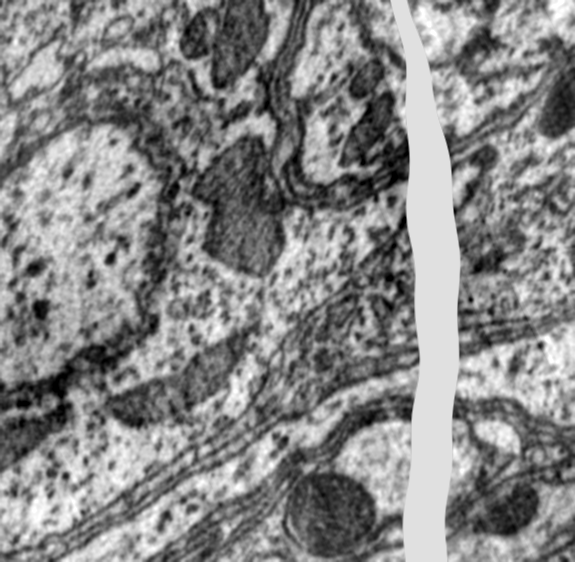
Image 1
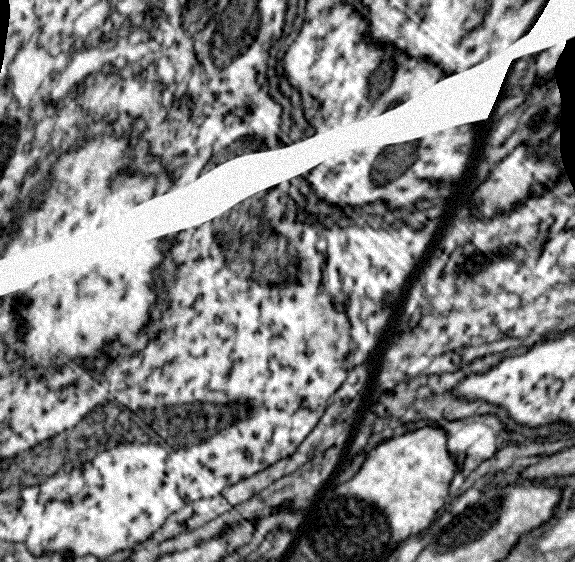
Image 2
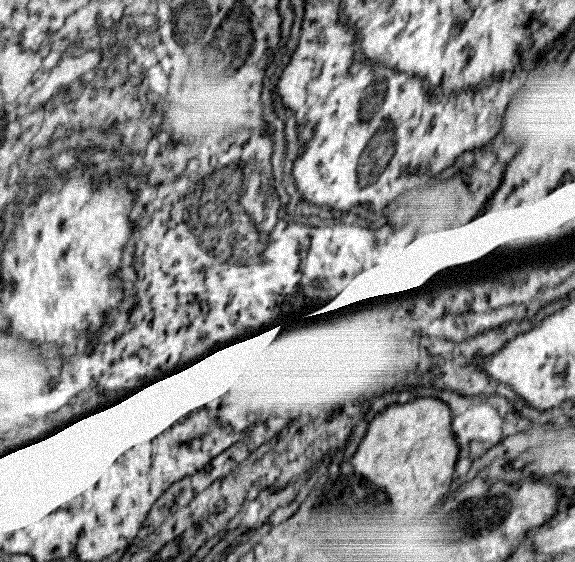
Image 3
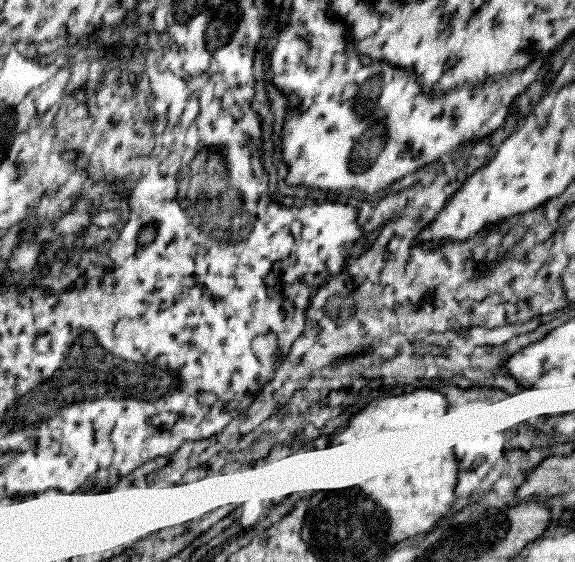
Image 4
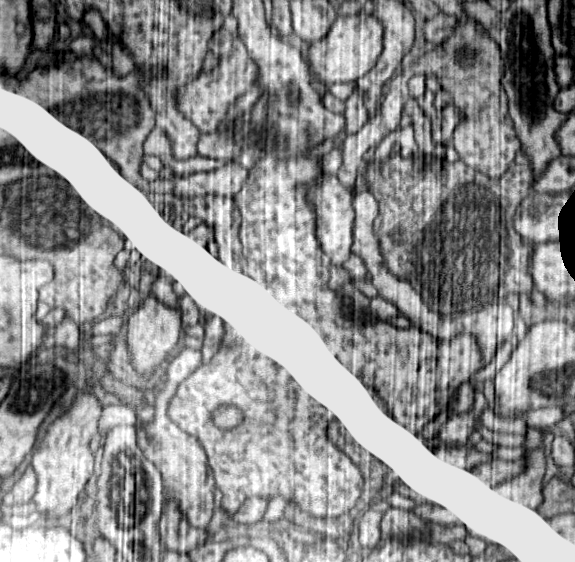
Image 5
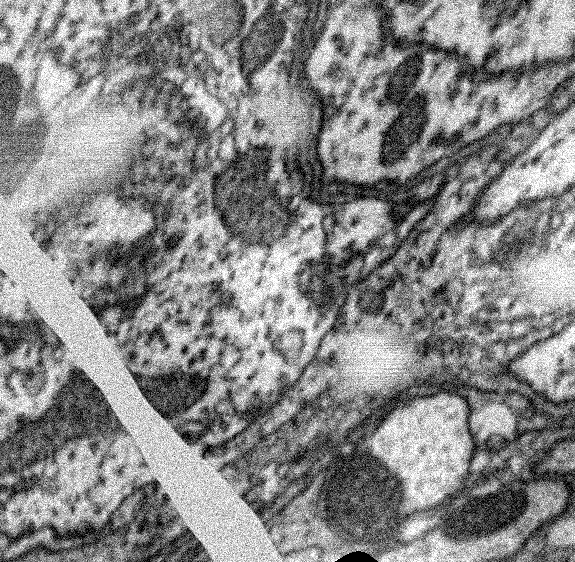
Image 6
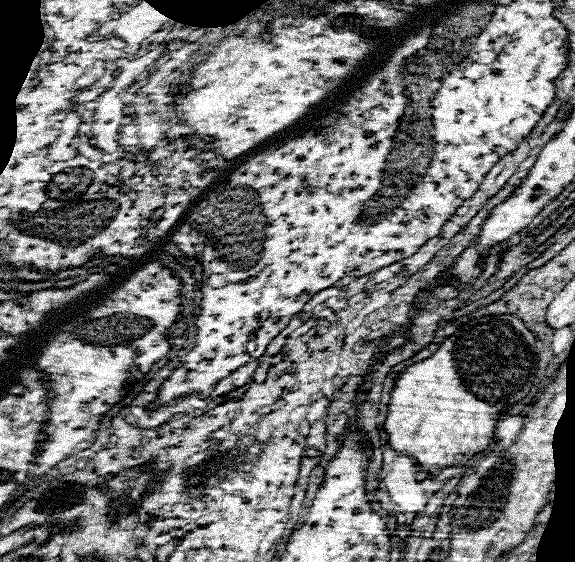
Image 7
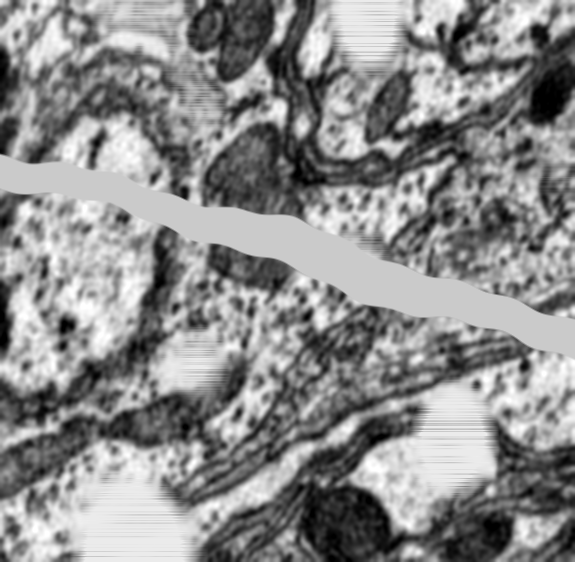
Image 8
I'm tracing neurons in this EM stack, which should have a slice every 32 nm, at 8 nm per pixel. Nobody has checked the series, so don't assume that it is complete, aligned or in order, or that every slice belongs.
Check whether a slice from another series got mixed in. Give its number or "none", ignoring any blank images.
5

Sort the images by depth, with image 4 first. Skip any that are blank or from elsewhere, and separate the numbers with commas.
4, 6, 3, 2, 7, 8, 1

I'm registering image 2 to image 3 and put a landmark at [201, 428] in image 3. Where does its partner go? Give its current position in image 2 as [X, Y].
[219, 451]

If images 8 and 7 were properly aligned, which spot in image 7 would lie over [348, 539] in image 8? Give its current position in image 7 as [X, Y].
[506, 365]

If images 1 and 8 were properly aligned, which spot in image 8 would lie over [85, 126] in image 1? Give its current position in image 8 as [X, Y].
[104, 105]

